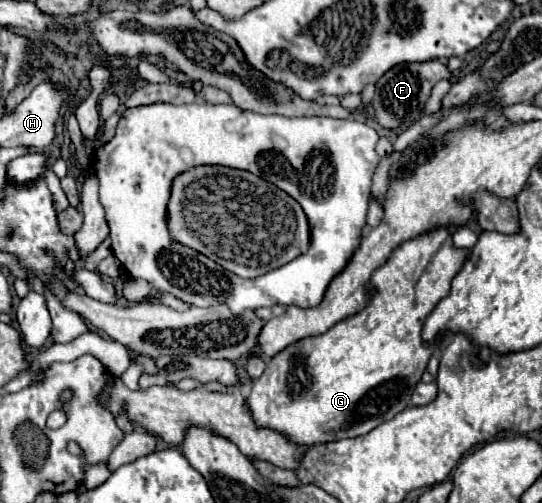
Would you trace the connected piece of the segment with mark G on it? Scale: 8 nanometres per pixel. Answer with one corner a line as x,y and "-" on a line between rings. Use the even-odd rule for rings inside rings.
440,230
440,234
428,234
428,238
414,238
412,242
400,244
392,258
372,276
376,294
362,312
334,324
324,334
290,344
268,360
264,374
254,382
252,392
246,398
246,408
250,410
254,424
286,436
296,446
312,448
314,444
368,434
408,408
412,390
420,382
436,348
424,346
422,342
424,322
436,304
448,296
448,286
460,272
464,260
466,250
454,248
452,236
444,234
444,230

